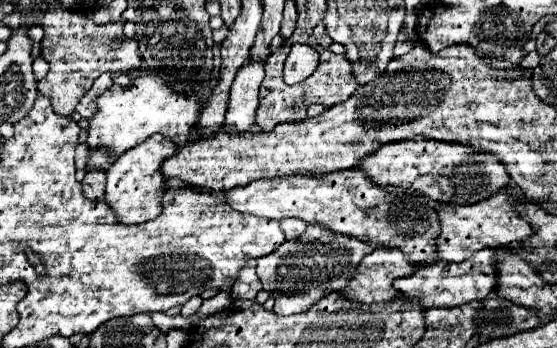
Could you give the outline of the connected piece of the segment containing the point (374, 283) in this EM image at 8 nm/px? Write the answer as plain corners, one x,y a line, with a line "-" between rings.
378,247
360,263
352,285
342,291
344,297
352,297
362,303
382,303
400,299
402,293
394,289
394,281
400,277
408,277
416,273
420,265
408,261
406,253
400,249

